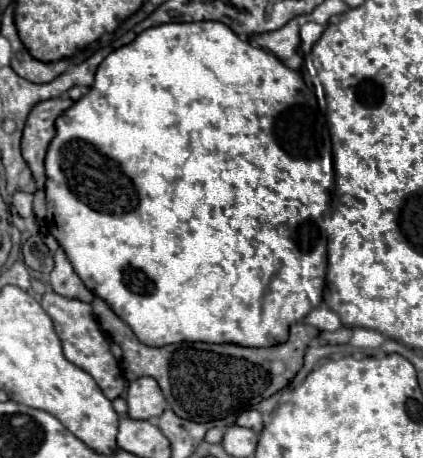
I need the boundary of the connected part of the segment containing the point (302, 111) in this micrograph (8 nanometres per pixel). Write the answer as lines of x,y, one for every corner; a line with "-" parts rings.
169,22
169,24
159,24
153,28
143,30
131,44
121,46
119,50
113,50
97,68
95,72
95,82
89,88
89,92
85,96
81,96
77,102
73,102
73,106
69,110
65,110
65,114
61,114
61,118
57,118
57,134
53,138
53,142
49,142
49,150
45,156
45,174
47,174
47,182
45,182
45,194
47,194
47,218
45,218
45,226
49,230
51,236
55,236
55,240
59,242
59,246
63,248
63,252
67,254
69,262
73,264
75,274
85,282
85,286
99,296
101,300
105,300
111,310
131,326
131,330
135,332
135,336
147,344
147,346
167,346
167,344
175,344
181,342
205,342
209,344
239,344
239,346
277,346
283,344
289,336
289,326
295,322
301,322
311,308
315,308
322,301
323,291
325,288
325,272
327,272
327,234
313,234
313,230
309,230
309,226
305,226
305,250
299,250
297,246
297,228
301,222
309,220
309,218
321,218
321,214
327,210
329,204
329,196
333,192
333,182
335,182
335,172
333,172
333,156
331,156
331,136
329,136
329,128
327,128
327,120
325,114
319,110
317,98
315,94
307,88
307,84
303,82
301,74
297,70
287,68
277,56
269,54
267,50
261,50
257,46
251,46
249,42
241,40
227,24
223,22

